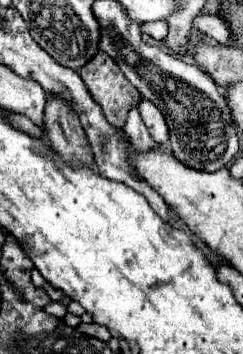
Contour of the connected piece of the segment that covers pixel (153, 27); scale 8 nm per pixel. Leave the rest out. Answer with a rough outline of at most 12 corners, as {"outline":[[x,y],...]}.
{"outline":[[163,20],[141,24],[141,34],[155,40],[167,36],[167,22]]}

